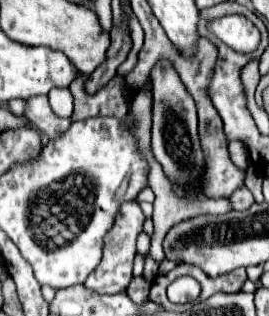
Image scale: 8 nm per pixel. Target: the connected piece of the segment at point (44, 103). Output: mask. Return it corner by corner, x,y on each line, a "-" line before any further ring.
33,97
27,99
27,111
25,117
43,133
47,133
49,139
59,139
59,135
63,135
67,131
67,127
71,127
71,119
61,119
57,117
51,107
47,97

